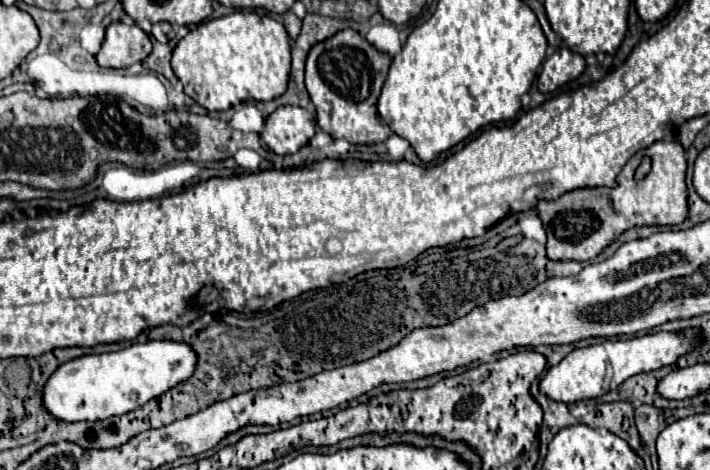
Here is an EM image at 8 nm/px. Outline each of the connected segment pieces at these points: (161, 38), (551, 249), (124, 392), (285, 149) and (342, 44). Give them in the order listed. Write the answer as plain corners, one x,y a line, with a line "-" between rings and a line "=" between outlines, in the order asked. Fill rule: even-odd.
159,22
159,23
153,24
150,33
157,41
161,43
166,43
169,40
171,40
168,38
168,34
172,31
174,32
174,36
173,36
174,38
175,31
173,30
171,24
169,24
168,22
=
659,140
645,150
651,154
653,168
643,180
627,178
615,188
579,188
557,200
537,204
537,214
547,232
549,260
585,262
611,246
625,230
635,226
675,226
689,216
685,184
685,152
677,140
=
149,340
131,344
117,352
81,356
59,366
45,386
43,404
59,420
97,422
141,408
145,402
189,380
195,368
197,352
187,342
=
279,106
261,132
263,142
275,154
293,154
303,148
315,134
313,116
299,106
=
345,28
331,38
317,42
307,56
305,86
317,112
317,124
331,138
343,138
351,144
385,142
391,128
377,114
377,98
387,78
391,56
381,54
359,32

